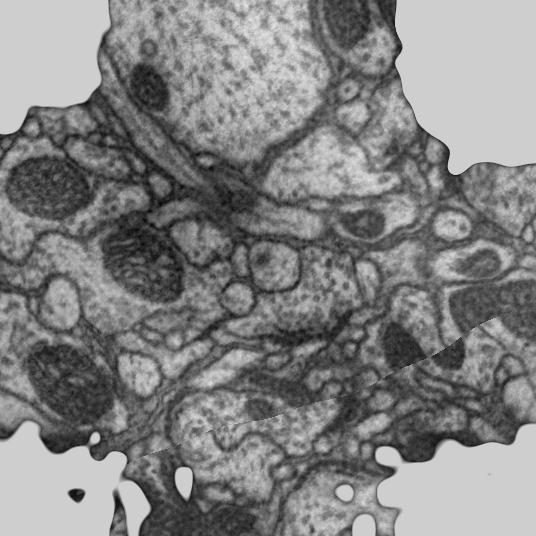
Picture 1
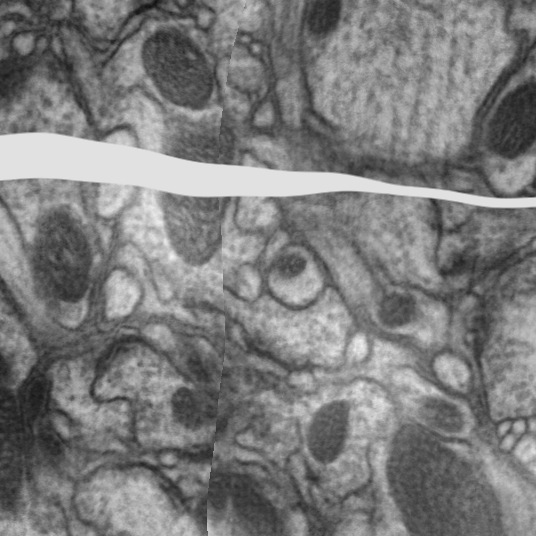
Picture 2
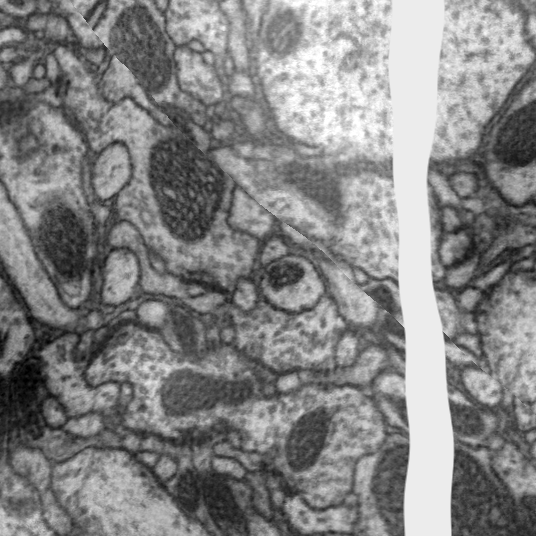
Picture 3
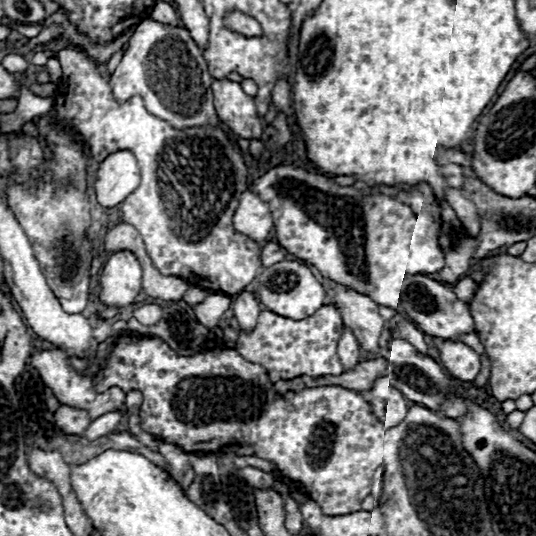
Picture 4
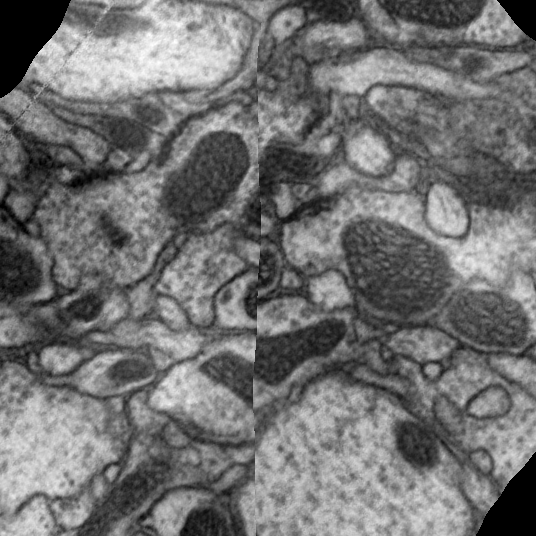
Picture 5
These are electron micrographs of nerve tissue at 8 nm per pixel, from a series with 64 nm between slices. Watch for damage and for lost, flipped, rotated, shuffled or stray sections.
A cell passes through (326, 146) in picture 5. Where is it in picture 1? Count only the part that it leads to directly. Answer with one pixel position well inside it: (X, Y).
(230, 367)

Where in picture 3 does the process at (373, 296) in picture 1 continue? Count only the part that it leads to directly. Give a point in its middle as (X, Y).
(346, 351)

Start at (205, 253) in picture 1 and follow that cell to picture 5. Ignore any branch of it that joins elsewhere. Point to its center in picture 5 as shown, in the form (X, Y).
(329, 290)

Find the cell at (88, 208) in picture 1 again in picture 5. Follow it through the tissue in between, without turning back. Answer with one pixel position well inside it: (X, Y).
(488, 319)

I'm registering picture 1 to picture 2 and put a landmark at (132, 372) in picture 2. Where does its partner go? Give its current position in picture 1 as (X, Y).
(202, 423)

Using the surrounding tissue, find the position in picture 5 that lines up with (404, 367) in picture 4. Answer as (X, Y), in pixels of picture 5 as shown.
(93, 310)

